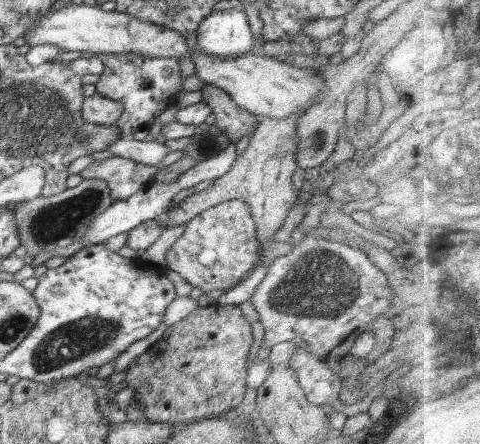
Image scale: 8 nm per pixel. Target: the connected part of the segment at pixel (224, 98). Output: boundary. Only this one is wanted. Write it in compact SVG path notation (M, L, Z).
M205 84L201 91L204 93L202 100L216 115L216 126L226 131L232 143L235 144L243 135L254 131L253 127L258 126L258 118L240 107L222 88Z

